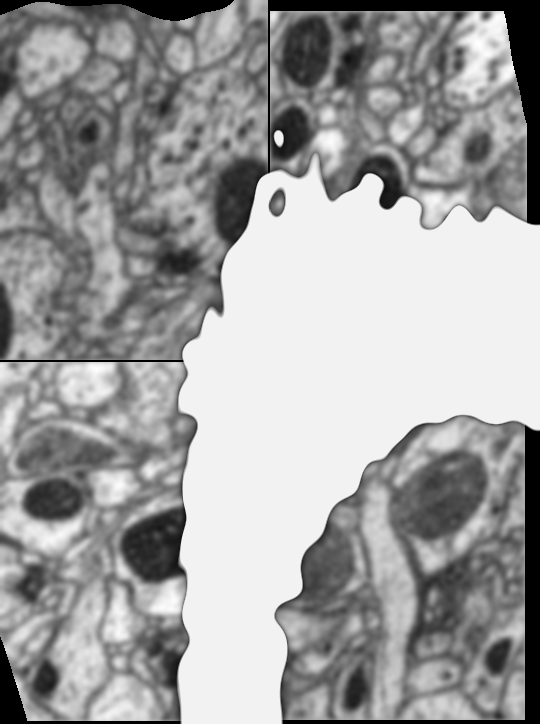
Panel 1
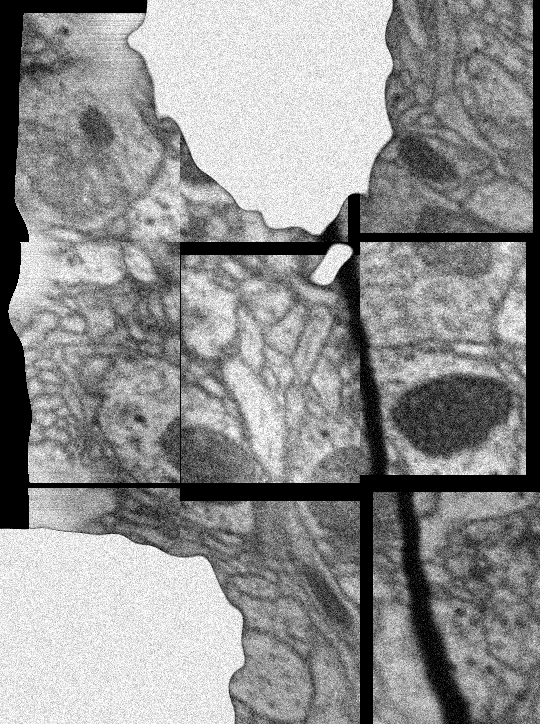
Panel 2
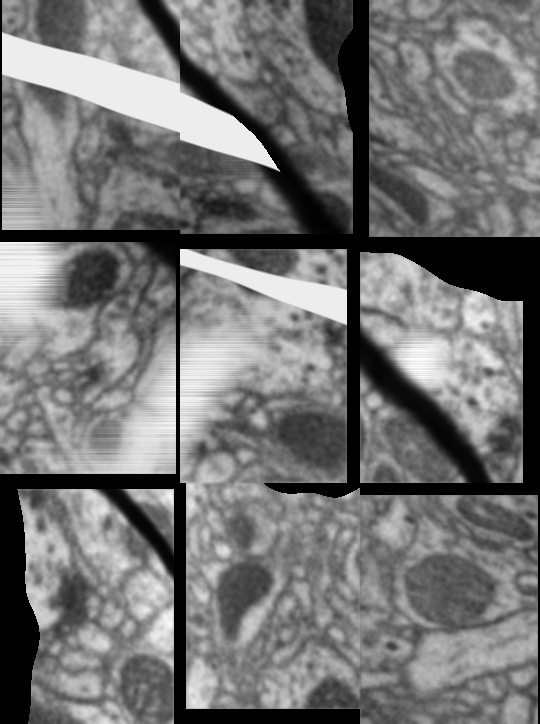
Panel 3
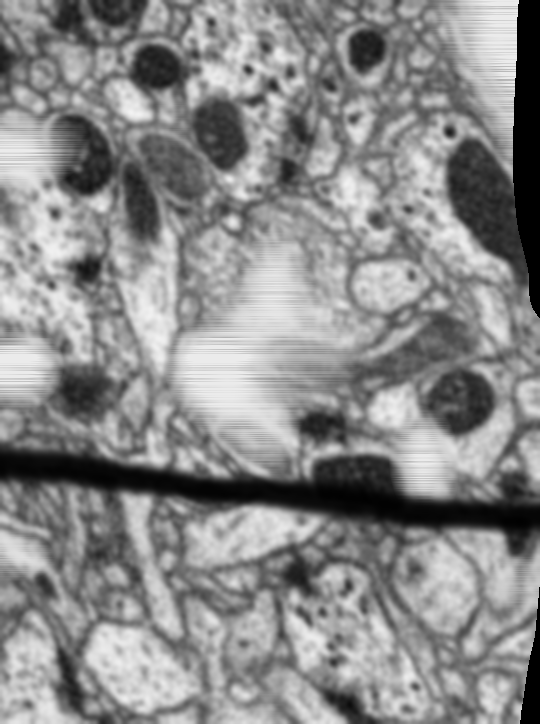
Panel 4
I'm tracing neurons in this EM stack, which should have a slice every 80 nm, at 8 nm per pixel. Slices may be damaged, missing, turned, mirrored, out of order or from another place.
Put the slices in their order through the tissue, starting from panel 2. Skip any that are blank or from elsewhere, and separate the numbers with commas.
2, 1, 4, 3

